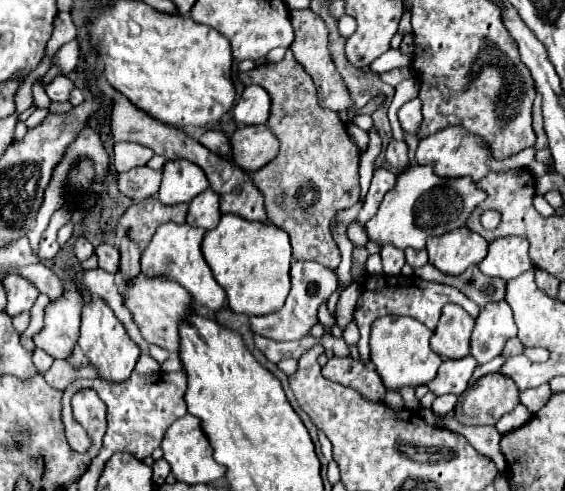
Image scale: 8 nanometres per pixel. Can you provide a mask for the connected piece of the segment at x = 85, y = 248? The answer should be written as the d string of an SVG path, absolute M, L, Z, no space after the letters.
M79 238L79 240L75 242L75 256L77 256L81 262L85 262L87 258L91 258L91 254L93 254L93 246L91 246L85 238Z

